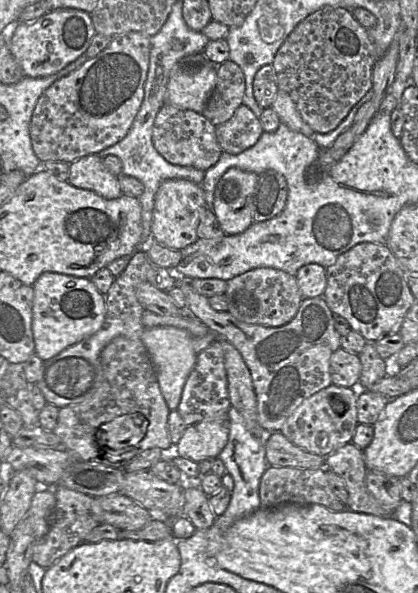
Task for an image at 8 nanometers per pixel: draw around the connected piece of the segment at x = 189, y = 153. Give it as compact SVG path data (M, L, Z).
M164 104L159 110L153 127L153 145L169 163L207 171L217 163L223 151L217 141L216 126L203 114Z

